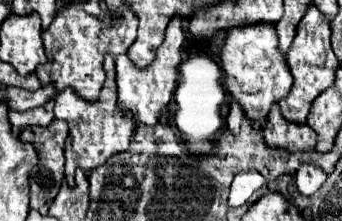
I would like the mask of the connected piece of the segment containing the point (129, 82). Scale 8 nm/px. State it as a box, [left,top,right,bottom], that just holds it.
[116,18,184,126]

